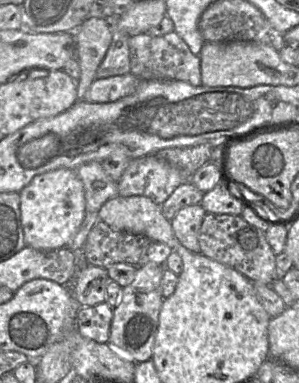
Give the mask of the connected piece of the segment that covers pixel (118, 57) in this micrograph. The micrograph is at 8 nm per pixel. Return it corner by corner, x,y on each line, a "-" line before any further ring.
105,17
112,27
112,40
96,71
96,79
130,73
129,35
115,27
118,17

